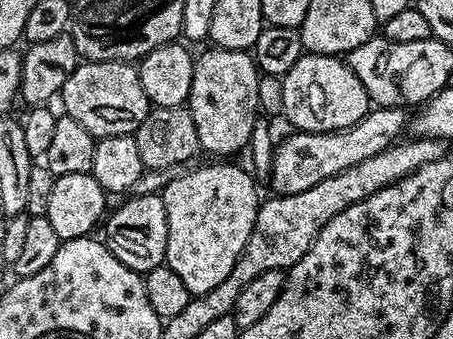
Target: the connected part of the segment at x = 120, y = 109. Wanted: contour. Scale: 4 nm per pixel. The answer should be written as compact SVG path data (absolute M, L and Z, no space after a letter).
M80 61L79 67L65 80L61 91L62 113L77 120L93 137L125 136L134 134L135 129L153 109L150 100L141 88L141 76L130 62Z

